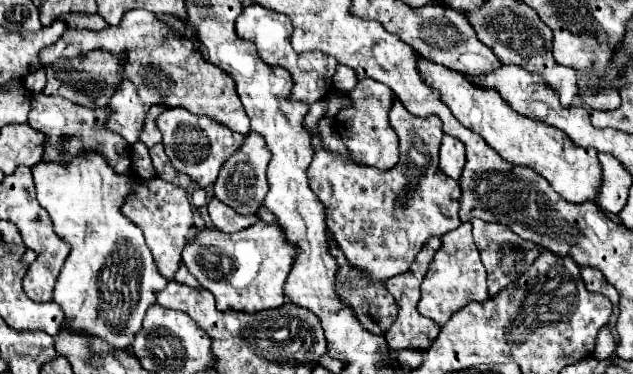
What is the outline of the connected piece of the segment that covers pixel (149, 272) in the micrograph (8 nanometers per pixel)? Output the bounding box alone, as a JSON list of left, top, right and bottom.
[32,151,168,349]

